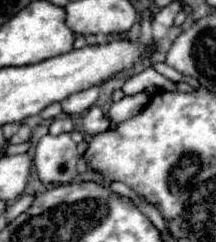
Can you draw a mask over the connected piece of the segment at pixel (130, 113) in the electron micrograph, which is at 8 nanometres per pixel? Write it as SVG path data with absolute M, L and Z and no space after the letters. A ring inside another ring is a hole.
M144 93L134 95L134 97L124 97L124 99L120 99L120 101L116 101L116 103L110 105L108 119L110 119L112 125L124 123L126 119L138 115L146 103L148 103L148 95L144 95Z

